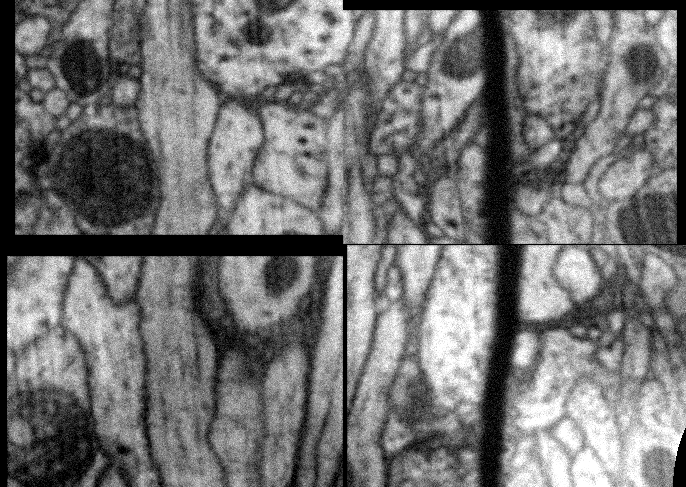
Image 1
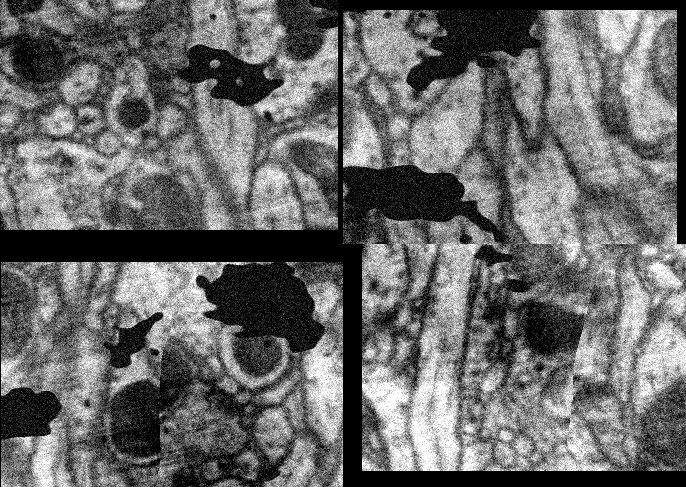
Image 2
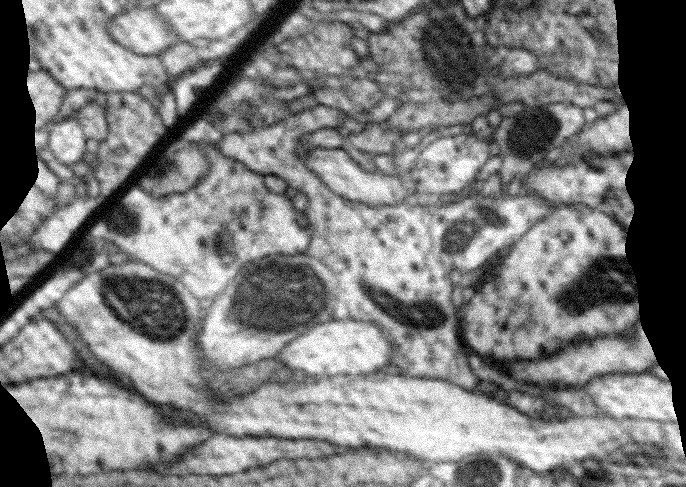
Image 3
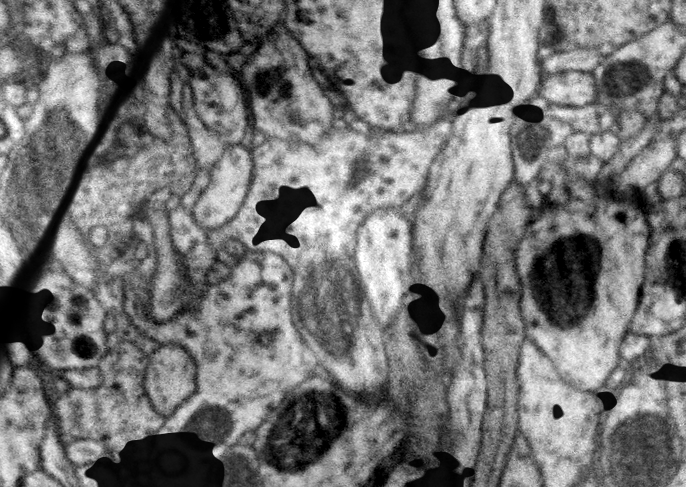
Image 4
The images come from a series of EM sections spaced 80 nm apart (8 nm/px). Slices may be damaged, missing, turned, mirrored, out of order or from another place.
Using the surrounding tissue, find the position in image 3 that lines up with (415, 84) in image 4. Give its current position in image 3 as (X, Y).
(509, 350)

